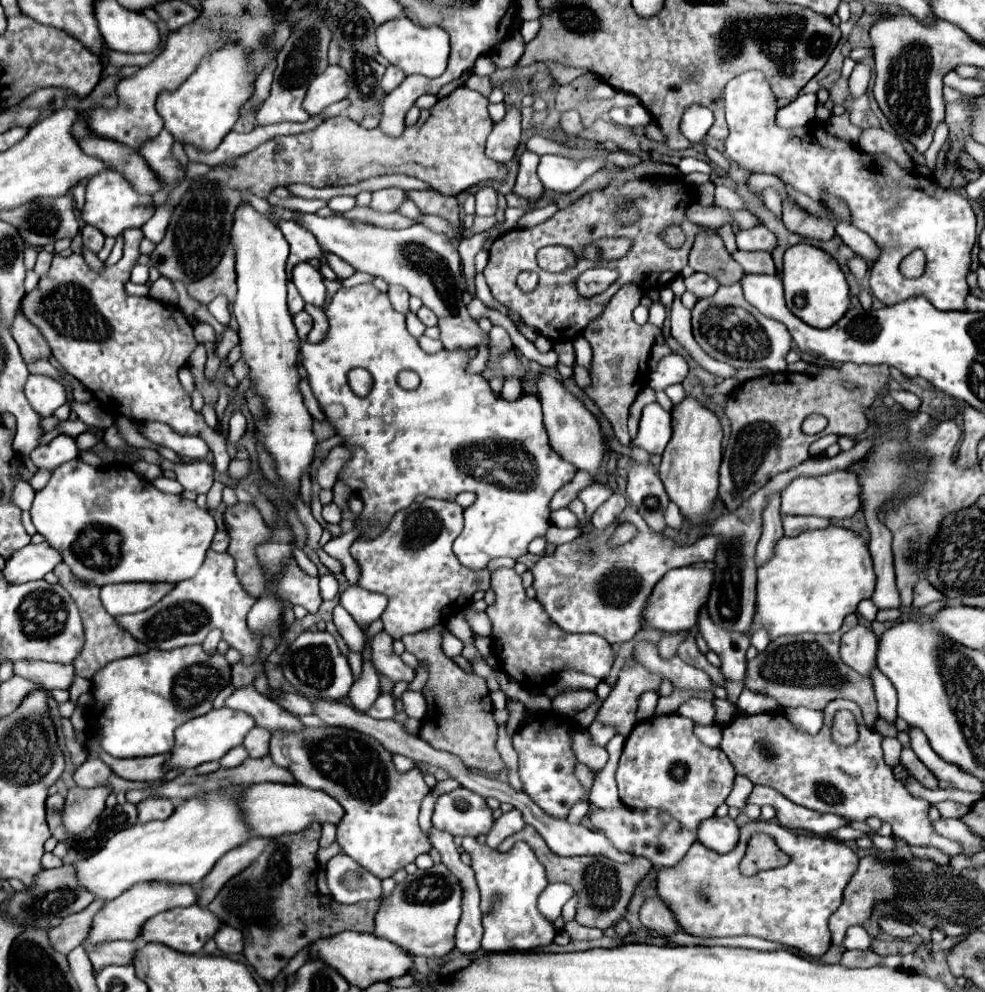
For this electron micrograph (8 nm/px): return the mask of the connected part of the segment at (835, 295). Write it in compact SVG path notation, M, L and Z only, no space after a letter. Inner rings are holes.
M799 243L785 251L783 285L787 307L811 327L827 329L835 325L849 309L849 285L839 263L829 253L809 243Z

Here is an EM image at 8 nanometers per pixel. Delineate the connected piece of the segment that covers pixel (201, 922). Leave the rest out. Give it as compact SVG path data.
M191 905L191 907L177 907L165 913L155 915L153 919L149 919L143 927L141 933L141 941L155 941L155 943L165 943L167 947L175 949L175 951L183 951L183 953L199 953L203 949L203 945L213 939L213 935L219 931L219 927L223 925L223 921L213 915L207 907L199 907L199 905Z

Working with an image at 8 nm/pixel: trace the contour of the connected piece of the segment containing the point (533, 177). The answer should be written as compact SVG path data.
M523 151L519 157L519 173L517 173L517 183L513 191L521 197L539 197L543 193L543 185L537 177L537 165L539 165L539 155L533 151Z

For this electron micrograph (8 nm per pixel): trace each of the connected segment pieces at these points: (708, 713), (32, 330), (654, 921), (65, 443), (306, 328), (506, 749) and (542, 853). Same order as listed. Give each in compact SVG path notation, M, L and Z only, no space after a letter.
M689 699L687 703L683 703L677 711L679 715L685 715L689 719L693 719L695 723L701 725L713 725L715 723L715 709L713 709L713 701L705 701L705 699Z
M21 307L17 309L15 319L13 319L13 323L9 325L9 329L11 329L13 339L17 341L17 345L19 345L19 349L21 349L21 355L23 355L25 363L33 363L33 361L37 361L37 359L41 359L41 357L49 359L51 349L49 349L45 337L39 333L39 329L37 329L35 325L31 325L31 323L27 321L27 317L25 317L23 311L21 311Z
M657 895L645 899L645 903L639 911L639 921L643 923L643 927L663 933L663 935L677 933L677 925L675 925L675 919L673 919L669 907Z
M59 435L55 437L51 443L47 445L41 445L37 447L33 453L31 453L31 461L37 469L57 469L59 465L71 461L77 457L77 445L75 445L75 439L71 439L69 435Z
M301 311L297 317L293 317L293 323L295 323L295 327L297 327L297 335L299 335L299 339L305 341L305 339L307 339L307 333L309 333L311 327L313 327L313 319L311 319L311 315L305 313L305 311Z
M499 727L499 739L497 739L497 751L501 753L505 765L509 765L509 785L517 791L521 791L521 781L517 777L517 753L511 745L511 735L507 733L507 727Z
M525 825L525 827L519 833L507 837L497 847L497 851L501 851L501 853L509 851L511 845L517 843L517 841L529 843L531 849L535 849L535 855L541 861L541 865L547 869L547 879L551 883L557 883L557 881L567 883L567 885L571 885L575 889L575 895L577 895L575 921L579 925L599 927L599 929L607 929L607 927L615 925L623 917L623 913L627 909L627 903L629 903L629 899L631 899L631 895L635 891L635 885L649 873L651 861L647 861L647 857L633 857L631 863L615 865L615 867L607 869L605 865L599 865L595 857L559 857L559 855L551 853L551 849L547 849L547 843L543 841L543 837L539 837L539 833L535 833L535 829L531 829L531 825Z

